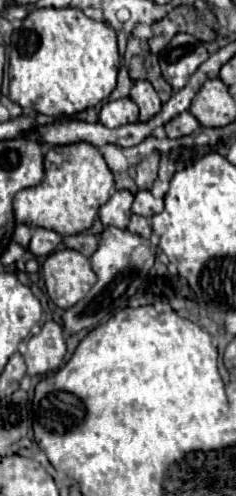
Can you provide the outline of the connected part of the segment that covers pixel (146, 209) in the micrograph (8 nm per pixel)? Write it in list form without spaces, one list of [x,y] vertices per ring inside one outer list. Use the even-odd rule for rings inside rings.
[[[139,190],[135,194],[135,202],[133,202],[133,208],[131,210],[135,214],[139,214],[139,216],[151,218],[153,214],[157,214],[157,212],[163,210],[163,202],[161,200],[155,200],[149,190]]]

